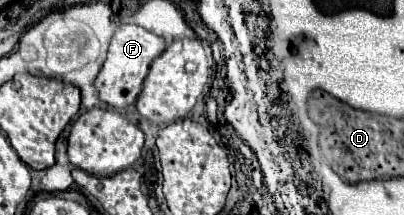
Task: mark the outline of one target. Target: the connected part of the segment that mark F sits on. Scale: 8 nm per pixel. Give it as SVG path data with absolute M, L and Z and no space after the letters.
M121 24L109 42L107 60L95 78L95 88L99 92L99 98L113 108L125 108L125 106L133 104L141 92L141 84L149 72L151 62L163 50L165 50L163 38L155 36L153 32L149 32L137 24Z

